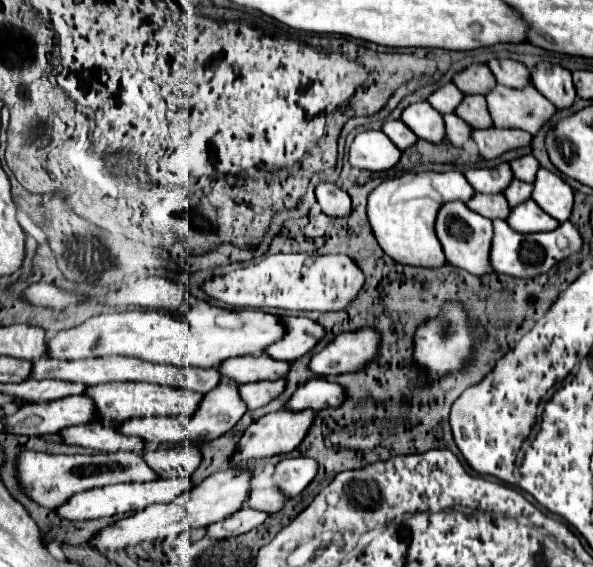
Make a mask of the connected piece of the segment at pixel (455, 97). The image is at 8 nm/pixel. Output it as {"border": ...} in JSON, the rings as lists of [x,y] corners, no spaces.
{"border":[[[447,84],[447,86],[439,88],[435,94],[431,94],[429,104],[435,110],[439,110],[441,114],[451,114],[461,104],[461,100],[463,100],[463,94],[455,88],[455,84]]]}

